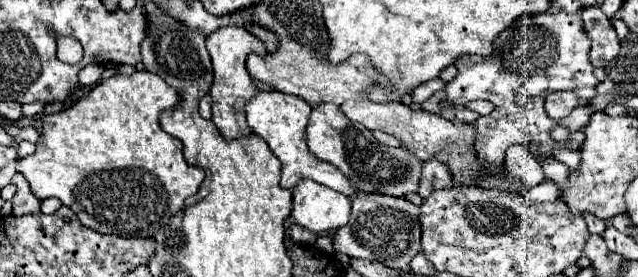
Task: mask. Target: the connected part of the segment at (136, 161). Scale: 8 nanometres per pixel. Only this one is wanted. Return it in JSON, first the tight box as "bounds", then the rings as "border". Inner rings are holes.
{"bounds":[17,71,205,239],"border":[[[135,71],[133,75],[109,77],[67,111],[47,115],[39,121],[41,141],[37,143],[37,151],[17,161],[17,171],[29,181],[37,199],[57,197],[63,205],[73,209],[85,227],[97,233],[137,239],[155,237],[155,233],[183,209],[185,199],[199,191],[205,179],[203,169],[183,159],[183,143],[165,133],[159,125],[161,113],[179,103],[181,95],[155,73]]]}

